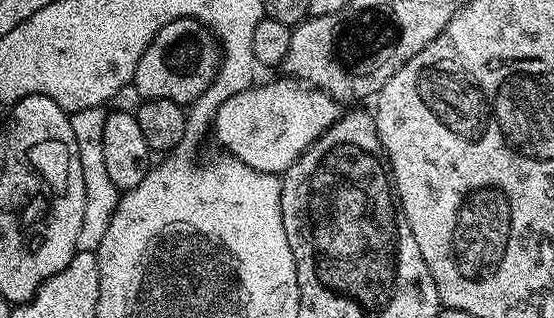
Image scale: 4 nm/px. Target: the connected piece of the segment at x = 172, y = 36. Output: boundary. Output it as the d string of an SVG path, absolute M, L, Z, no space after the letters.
M189 17L177 19L164 25L164 29L155 33L154 40L148 45L148 49L144 49L142 56L133 64L132 87L142 94L143 100L167 99L183 105L190 105L212 86L214 78L218 76L221 62L220 44L210 28Z

